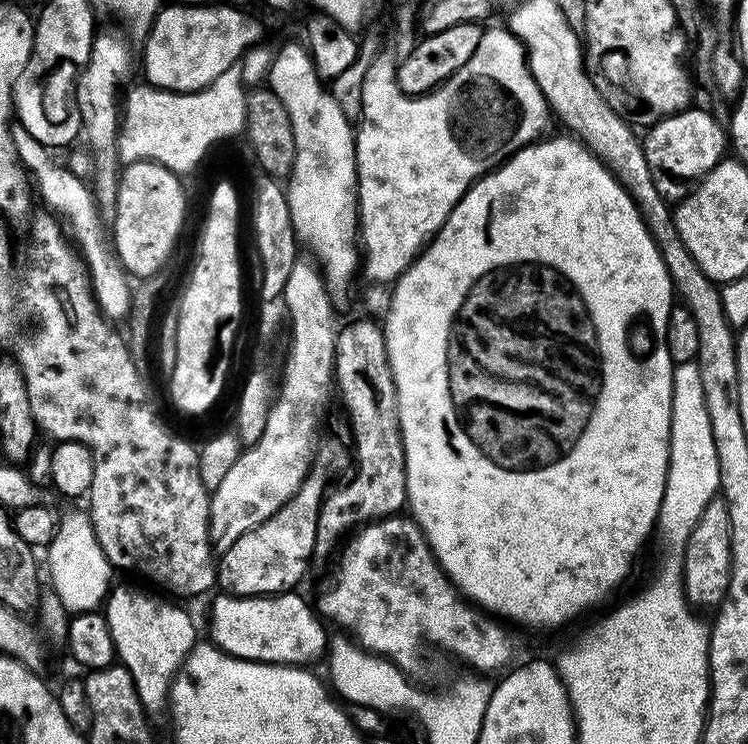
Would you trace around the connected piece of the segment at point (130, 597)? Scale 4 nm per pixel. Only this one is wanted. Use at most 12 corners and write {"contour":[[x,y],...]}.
{"contour":[[119,586],[104,615],[150,716],[198,642],[176,604]]}

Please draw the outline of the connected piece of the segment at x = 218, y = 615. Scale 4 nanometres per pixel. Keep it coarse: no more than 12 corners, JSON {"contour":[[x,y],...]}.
{"contour":[[298,592],[222,594],[209,637],[243,660],[310,666],[325,625]]}

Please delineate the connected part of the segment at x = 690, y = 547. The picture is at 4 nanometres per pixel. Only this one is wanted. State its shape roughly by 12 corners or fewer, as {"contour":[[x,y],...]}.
{"contour":[[712,500],[684,547],[693,609],[719,609],[732,577],[732,523]]}

